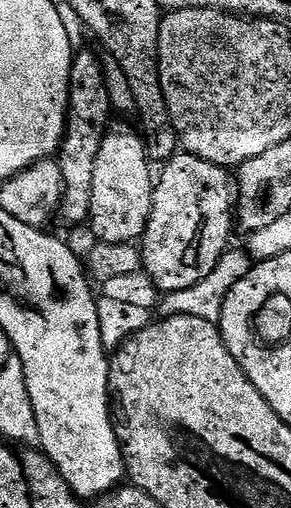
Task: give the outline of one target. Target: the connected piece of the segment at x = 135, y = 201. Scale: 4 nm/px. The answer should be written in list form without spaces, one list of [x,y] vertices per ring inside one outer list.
[[[115,122],[115,123],[112,123],[110,127],[108,127],[107,133],[105,134],[105,138],[101,142],[101,150],[97,150],[97,162],[93,166],[93,198],[91,199],[91,214],[89,217],[89,225],[91,224],[92,234],[96,236],[94,239],[98,241],[98,243],[100,244],[135,244],[136,241],[138,241],[140,237],[142,237],[144,230],[147,229],[147,223],[149,222],[149,218],[151,217],[151,208],[153,207],[153,194],[155,193],[156,181],[153,179],[153,172],[151,176],[151,169],[153,169],[153,164],[151,160],[149,160],[147,157],[146,146],[144,144],[144,139],[141,135],[140,129],[135,126],[134,128],[130,128],[130,126],[127,125],[127,122],[119,122],[119,123],[123,123],[123,124],[118,124],[118,122]]]

